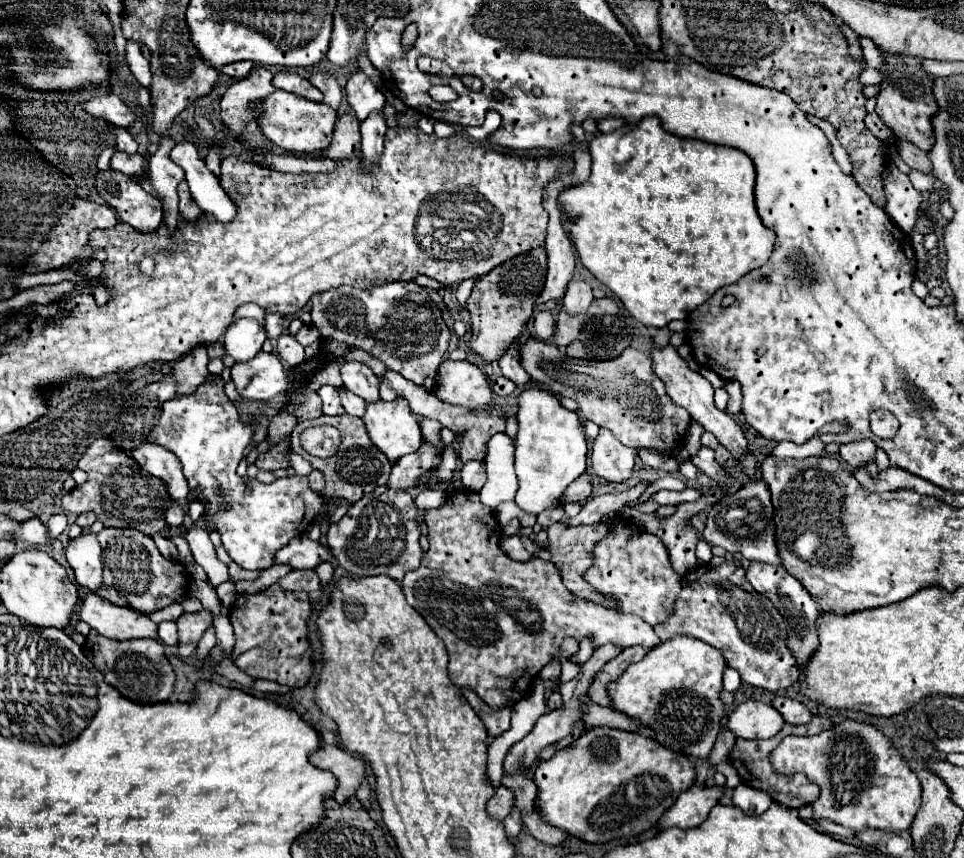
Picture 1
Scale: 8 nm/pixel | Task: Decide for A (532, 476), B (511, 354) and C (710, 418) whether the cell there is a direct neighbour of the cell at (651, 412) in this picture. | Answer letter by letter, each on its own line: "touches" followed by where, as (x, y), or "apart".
A: touches (548, 390)
B: touches (520, 363)
C: touches (665, 388)

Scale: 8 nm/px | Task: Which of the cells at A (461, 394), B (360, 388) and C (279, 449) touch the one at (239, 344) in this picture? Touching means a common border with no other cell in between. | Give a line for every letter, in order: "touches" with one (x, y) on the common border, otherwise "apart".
A: apart
B: apart
C: apart

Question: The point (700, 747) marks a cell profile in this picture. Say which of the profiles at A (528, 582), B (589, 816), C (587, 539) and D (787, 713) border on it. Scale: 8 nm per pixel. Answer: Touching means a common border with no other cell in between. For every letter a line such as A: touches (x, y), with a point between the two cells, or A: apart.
A: touches (654, 647)
B: touches (674, 749)
C: apart
D: apart

